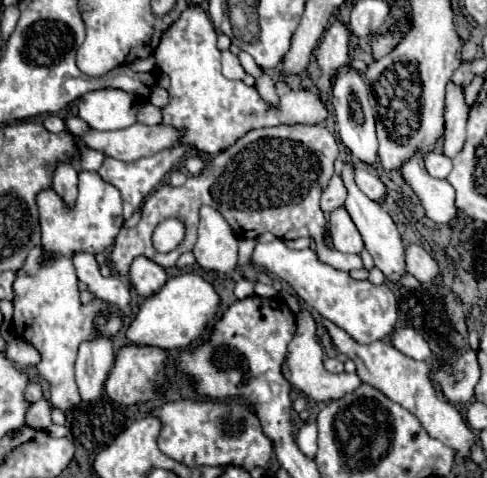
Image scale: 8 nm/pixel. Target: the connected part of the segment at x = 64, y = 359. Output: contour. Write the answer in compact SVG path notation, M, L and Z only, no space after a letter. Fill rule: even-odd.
M35 246L29 252L29 258L25 266L17 272L17 280L13 284L17 300L15 304L15 314L13 314L13 332L19 336L25 336L27 342L31 342L39 352L41 352L41 362L39 362L39 374L43 380L49 382L51 386L51 406L59 410L71 410L81 402L77 384L75 384L75 358L77 358L77 348L83 340L89 340L97 330L109 336L115 336L123 322L119 316L109 312L109 308L101 302L95 302L89 306L83 306L79 302L79 280L75 276L75 268L71 264L69 256L53 256L51 252L45 252L45 248ZM95 314L109 314L109 322L101 328L95 328L93 318Z

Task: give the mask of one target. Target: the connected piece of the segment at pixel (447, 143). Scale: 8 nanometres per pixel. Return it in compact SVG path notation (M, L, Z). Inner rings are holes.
M449 82L445 88L445 136L443 136L443 154L447 158L457 156L457 152L461 152L465 144L467 114L469 106L463 100L461 86Z

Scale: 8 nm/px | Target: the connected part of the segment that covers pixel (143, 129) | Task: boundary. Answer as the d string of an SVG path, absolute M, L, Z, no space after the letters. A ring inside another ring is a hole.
M135 122L129 128L113 132L97 132L95 128L89 128L81 144L89 144L89 148L101 148L105 156L121 162L135 162L143 156L153 156L175 146L179 136L181 132L171 126L145 126Z

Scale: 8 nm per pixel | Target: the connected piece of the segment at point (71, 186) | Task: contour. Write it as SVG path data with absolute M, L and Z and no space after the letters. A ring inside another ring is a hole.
M59 164L53 176L53 190L61 196L67 208L73 208L77 200L77 170L71 164Z

